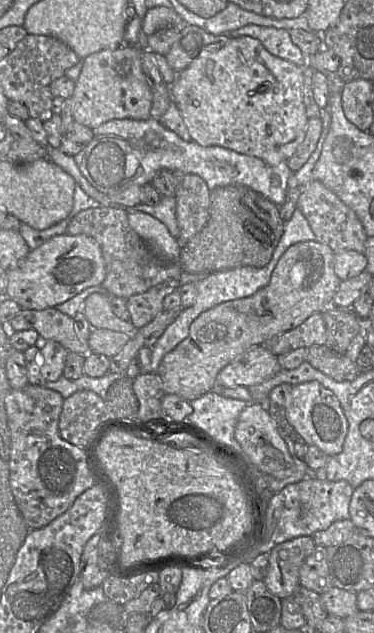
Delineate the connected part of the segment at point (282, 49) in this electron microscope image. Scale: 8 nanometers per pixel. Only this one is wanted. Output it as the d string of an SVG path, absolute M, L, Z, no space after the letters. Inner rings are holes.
M246 25L222 35L229 38L250 36L260 41L263 47L272 55L290 61L299 67L307 65L307 58L291 41L289 31L269 26Z

